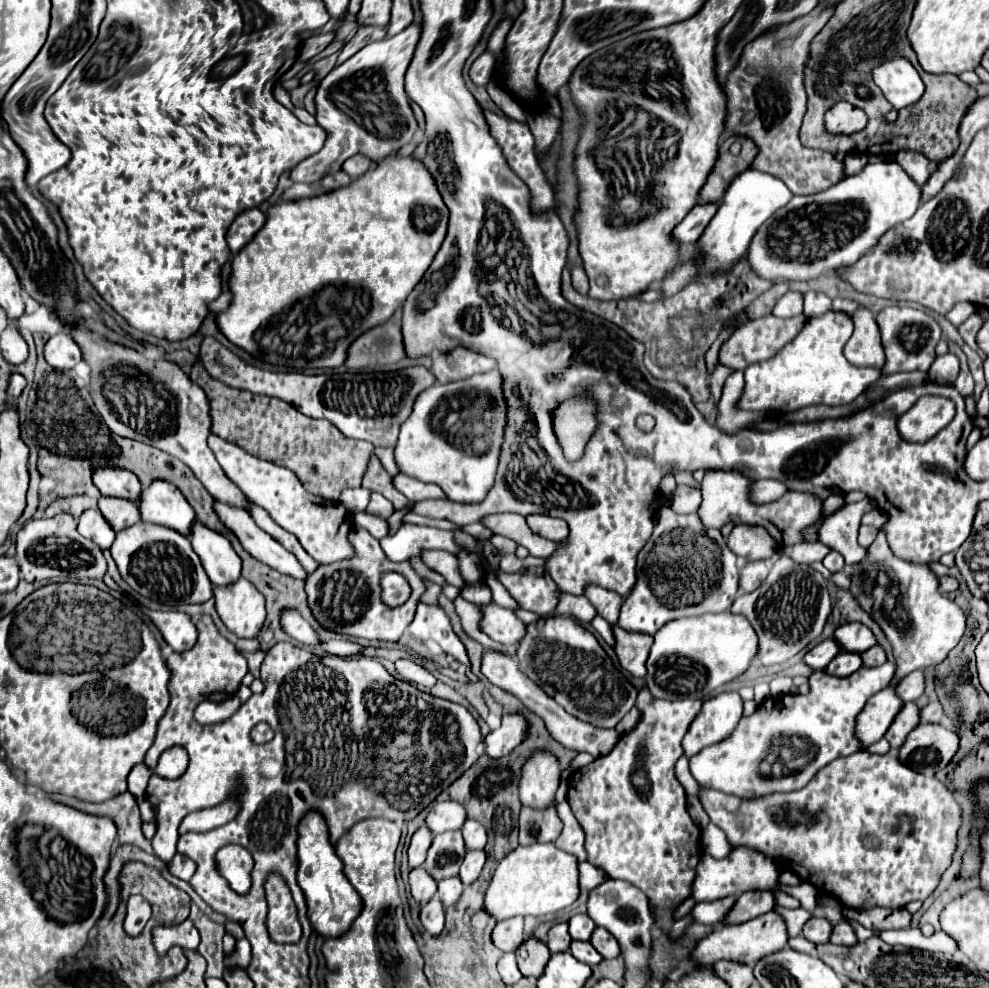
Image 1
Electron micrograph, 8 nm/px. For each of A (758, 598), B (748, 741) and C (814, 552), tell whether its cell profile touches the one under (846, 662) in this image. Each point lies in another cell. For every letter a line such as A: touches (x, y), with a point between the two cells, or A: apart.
A: apart
B: touches (841, 676)
C: apart

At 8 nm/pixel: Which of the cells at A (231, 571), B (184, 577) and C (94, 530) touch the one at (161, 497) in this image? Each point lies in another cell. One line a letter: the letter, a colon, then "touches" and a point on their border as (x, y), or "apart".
A: touches (192, 528)
B: touches (165, 526)
C: apart

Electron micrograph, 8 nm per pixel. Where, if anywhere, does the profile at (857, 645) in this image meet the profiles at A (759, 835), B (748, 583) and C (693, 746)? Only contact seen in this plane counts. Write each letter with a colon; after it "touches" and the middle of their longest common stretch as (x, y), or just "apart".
A: apart
B: apart
C: apart

